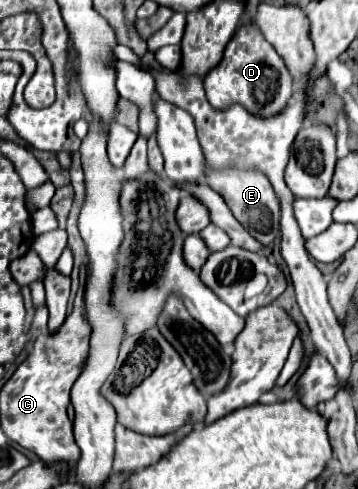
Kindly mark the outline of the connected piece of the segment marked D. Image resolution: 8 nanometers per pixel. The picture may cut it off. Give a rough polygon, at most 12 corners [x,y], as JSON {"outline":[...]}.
{"outline":[[254,24],[204,78],[208,102],[270,118],[292,76]]}

